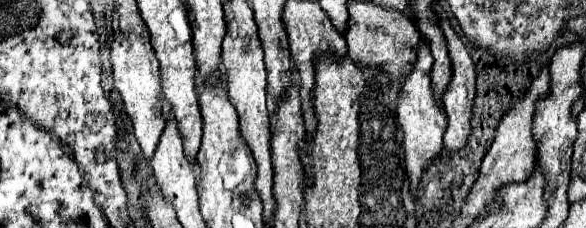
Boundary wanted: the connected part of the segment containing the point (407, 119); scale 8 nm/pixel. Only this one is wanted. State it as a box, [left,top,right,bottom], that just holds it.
[398,43,446,195]

